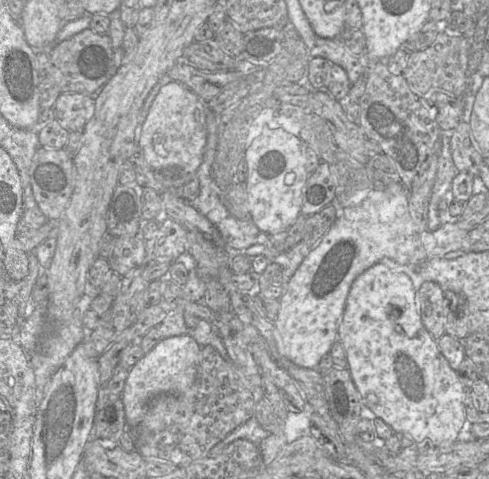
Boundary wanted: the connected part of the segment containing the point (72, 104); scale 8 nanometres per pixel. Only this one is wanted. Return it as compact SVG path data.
M100 90L93 96L61 93L54 104L55 119L69 132L83 132L86 123L94 113L95 100Z

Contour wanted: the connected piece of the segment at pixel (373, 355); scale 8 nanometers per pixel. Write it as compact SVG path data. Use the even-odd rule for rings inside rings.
M378 262L353 281L338 328L348 370L360 393L362 404L388 424L395 434L412 437L415 442L431 440L439 446L450 446L458 440L465 425L463 405L466 388L442 355L437 340L425 329L418 312L417 291L411 278Z

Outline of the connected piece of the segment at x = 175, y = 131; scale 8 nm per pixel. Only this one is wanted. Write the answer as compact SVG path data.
M176 81L161 87L143 123L138 145L154 170L178 169L195 174L203 160L207 142L206 103Z

